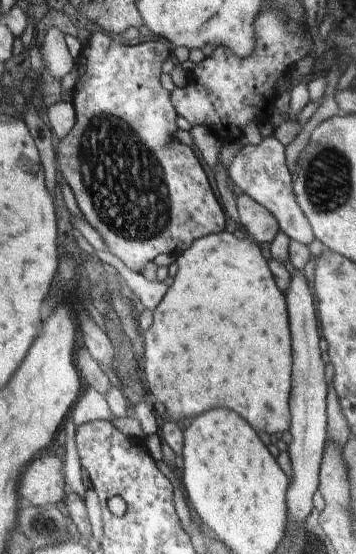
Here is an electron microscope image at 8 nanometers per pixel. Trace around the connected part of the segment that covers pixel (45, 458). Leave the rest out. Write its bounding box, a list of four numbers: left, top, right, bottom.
[19,454,67,506]

